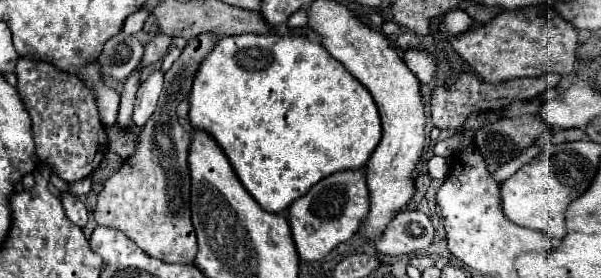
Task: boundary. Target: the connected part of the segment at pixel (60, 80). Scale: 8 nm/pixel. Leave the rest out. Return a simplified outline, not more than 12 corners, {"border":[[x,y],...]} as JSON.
{"border":[[17,58],[35,152],[65,182],[107,152],[93,90]]}

